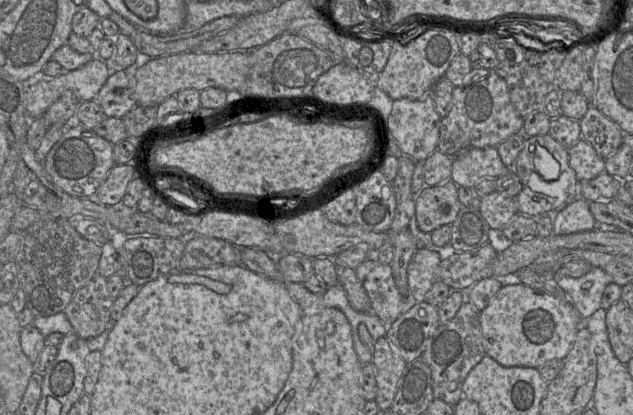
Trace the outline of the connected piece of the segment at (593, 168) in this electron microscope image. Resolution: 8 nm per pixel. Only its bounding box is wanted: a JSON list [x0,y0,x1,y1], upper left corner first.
[568,138,605,181]

